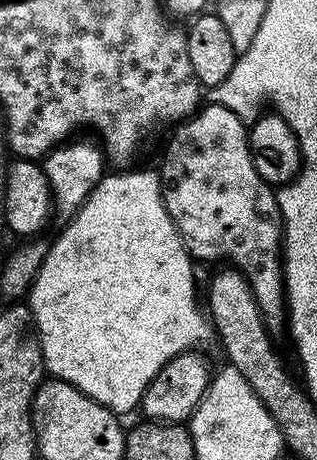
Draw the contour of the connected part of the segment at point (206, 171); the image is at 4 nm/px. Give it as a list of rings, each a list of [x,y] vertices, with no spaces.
[[[211,103],[200,106],[194,115],[190,116],[186,121],[180,122],[174,128],[175,131],[171,135],[171,140],[167,143],[167,148],[163,151],[163,168],[158,168],[159,186],[163,193],[163,207],[169,213],[172,223],[179,231],[179,236],[183,238],[183,244],[187,246],[187,253],[192,260],[199,259],[223,259],[224,264],[230,265],[235,270],[241,272],[249,281],[249,285],[253,289],[253,297],[257,301],[257,305],[261,309],[264,321],[267,322],[268,328],[282,328],[285,323],[285,288],[283,285],[283,257],[281,248],[283,246],[283,224],[279,214],[279,201],[276,192],[273,190],[272,184],[266,183],[261,177],[261,173],[257,173],[257,165],[253,165],[253,157],[249,149],[249,141],[247,140],[248,124],[239,120],[239,115],[235,111],[230,111],[227,107],[222,107],[219,103]]]

